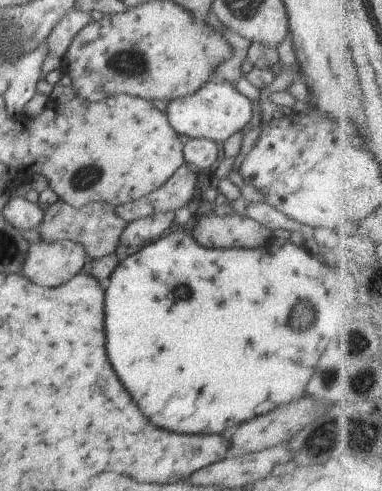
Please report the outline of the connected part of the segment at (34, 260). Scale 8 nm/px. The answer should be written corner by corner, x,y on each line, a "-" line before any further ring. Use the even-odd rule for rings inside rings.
72,241
32,243
20,272
39,286
59,286
81,272
88,261
83,244

